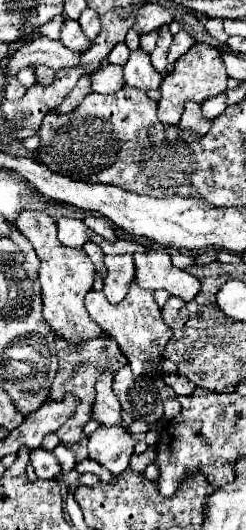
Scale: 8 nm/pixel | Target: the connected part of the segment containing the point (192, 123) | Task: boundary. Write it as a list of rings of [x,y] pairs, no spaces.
[[[187,102],[185,106],[185,112],[181,116],[181,122],[179,122],[179,128],[187,128],[187,130],[195,130],[197,134],[207,134],[209,132],[209,126],[211,126],[211,120],[203,118],[201,114],[201,106],[195,104],[195,102]]]

